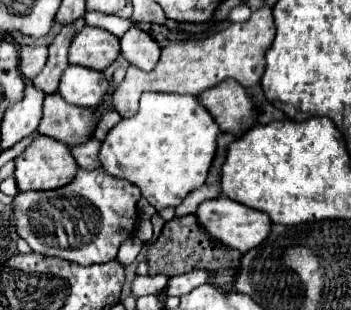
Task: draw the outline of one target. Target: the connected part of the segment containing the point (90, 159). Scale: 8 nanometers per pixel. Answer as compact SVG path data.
M92 138L88 144L76 146L74 148L74 158L76 158L78 166L86 168L86 170L96 170L100 166L98 150L100 150L100 142L96 138Z

